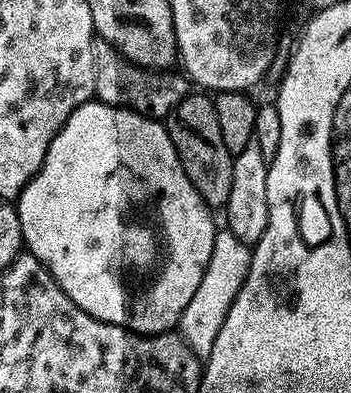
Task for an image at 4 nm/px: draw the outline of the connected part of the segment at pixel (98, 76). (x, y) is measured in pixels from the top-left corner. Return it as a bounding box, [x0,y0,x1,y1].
[93,38,189,120]

